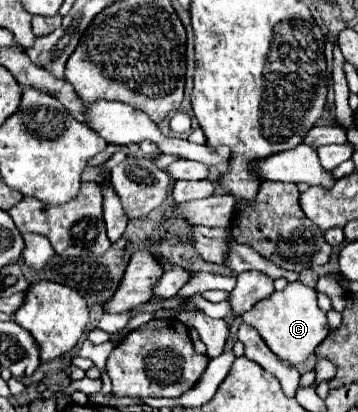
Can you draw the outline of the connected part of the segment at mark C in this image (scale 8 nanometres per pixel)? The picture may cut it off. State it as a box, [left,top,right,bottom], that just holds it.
[241,281,329,365]

